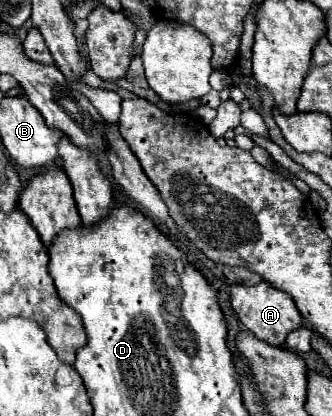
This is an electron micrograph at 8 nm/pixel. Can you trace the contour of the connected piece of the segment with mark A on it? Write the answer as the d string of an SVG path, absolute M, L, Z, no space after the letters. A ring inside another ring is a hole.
M260 282L256 286L232 284L230 286L230 304L236 314L236 320L244 328L248 328L258 340L268 342L272 346L282 346L288 332L302 326L302 316L300 316L298 308L294 306L294 300L286 292L274 288L272 284L266 284L266 282Z

